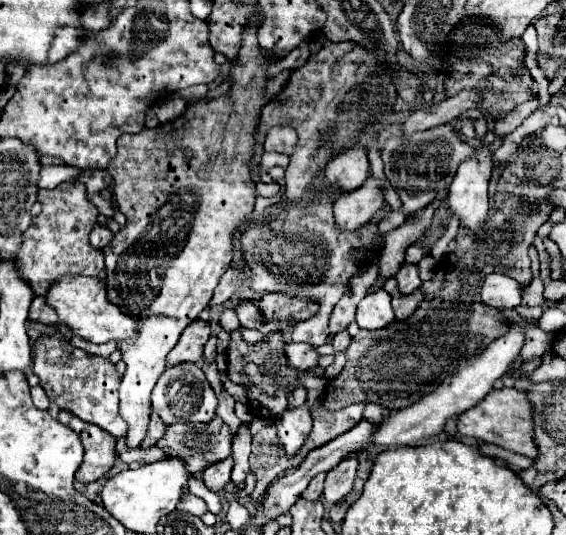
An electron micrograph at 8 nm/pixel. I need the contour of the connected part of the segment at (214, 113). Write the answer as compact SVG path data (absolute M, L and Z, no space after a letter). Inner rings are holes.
M256 18L242 34L242 50L232 64L230 90L216 100L202 100L186 108L182 118L174 122L144 128L138 134L124 134L118 140L118 154L106 168L114 178L114 198L128 224L102 248L106 258L106 288L108 298L124 314L138 320L138 336L120 344L126 372L120 384L120 414L128 422L128 446L138 448L146 436L150 420L150 394L162 370L166 370L166 356L176 346L182 330L194 322L212 300L214 288L232 262L232 234L240 230L252 216L256 186L250 180L248 160L254 148L254 128L262 106L266 104L264 86L266 68L276 62L262 56L256 40Z

